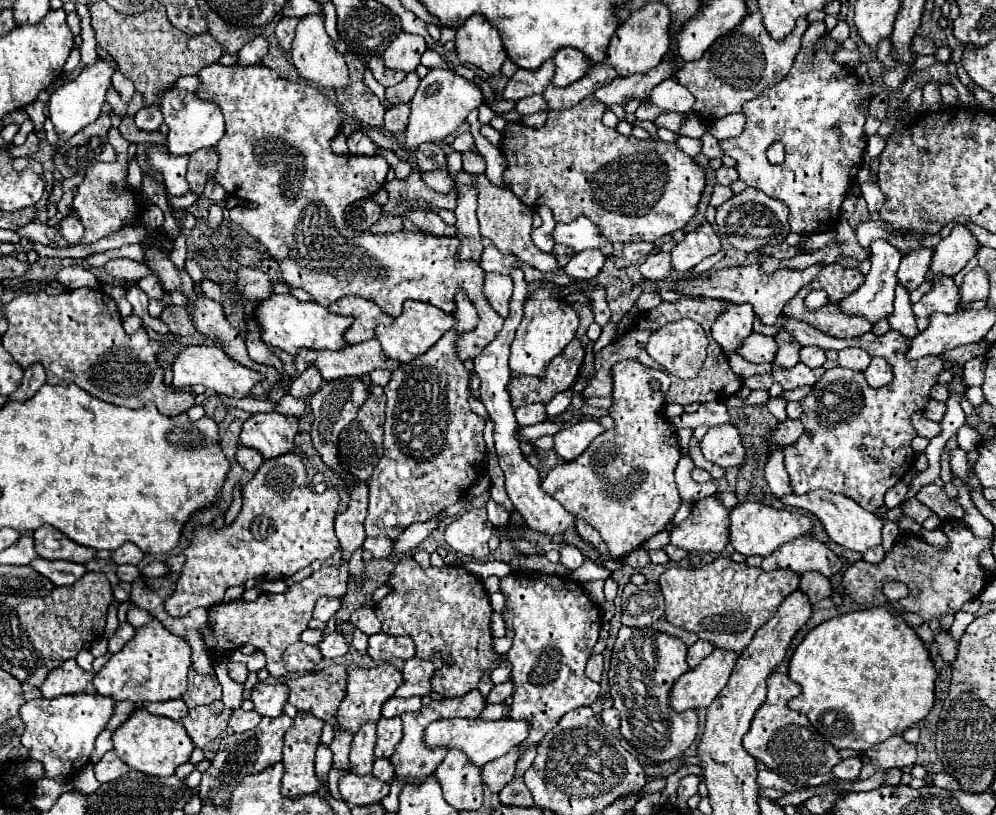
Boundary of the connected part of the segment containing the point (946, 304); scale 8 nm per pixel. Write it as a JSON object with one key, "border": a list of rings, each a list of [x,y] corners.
{"border":[[[940,277],[938,281],[934,279],[932,291],[928,291],[918,303],[912,305],[920,331],[928,327],[928,317],[934,311],[956,313],[956,309],[958,309],[958,287],[954,285],[952,277]]]}

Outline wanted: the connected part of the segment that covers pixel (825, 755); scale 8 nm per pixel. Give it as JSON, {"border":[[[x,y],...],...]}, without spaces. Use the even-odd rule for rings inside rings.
{"border":[[[772,673],[768,677],[768,697],[756,711],[750,731],[744,735],[744,749],[756,761],[762,761],[768,769],[778,771],[778,775],[792,779],[796,783],[806,783],[810,775],[824,775],[840,761],[838,749],[834,749],[806,719],[800,711],[790,711],[786,707],[788,699],[800,693],[800,685],[790,681],[784,673]]]}

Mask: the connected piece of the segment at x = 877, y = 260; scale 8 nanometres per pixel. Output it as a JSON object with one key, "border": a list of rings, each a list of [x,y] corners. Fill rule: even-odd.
{"border":[[[884,239],[872,241],[870,247],[872,247],[872,253],[870,253],[872,269],[870,269],[870,273],[866,275],[864,283],[854,293],[850,293],[846,299],[838,301],[838,307],[840,307],[842,313],[846,313],[850,317],[862,317],[862,319],[866,319],[866,321],[870,321],[874,325],[880,319],[888,319],[890,313],[894,311],[892,303],[894,303],[894,291],[896,291],[896,285],[898,285],[896,271],[898,271],[898,265],[902,261],[902,255],[900,255],[900,251],[896,247],[892,247]]]}

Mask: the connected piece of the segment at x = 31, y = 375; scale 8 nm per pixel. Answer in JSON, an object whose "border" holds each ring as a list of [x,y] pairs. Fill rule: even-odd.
{"border":[[[32,363],[30,367],[24,369],[24,379],[22,385],[10,395],[10,399],[14,401],[26,401],[30,397],[36,395],[36,391],[46,383],[46,371],[42,367],[42,363]]]}

